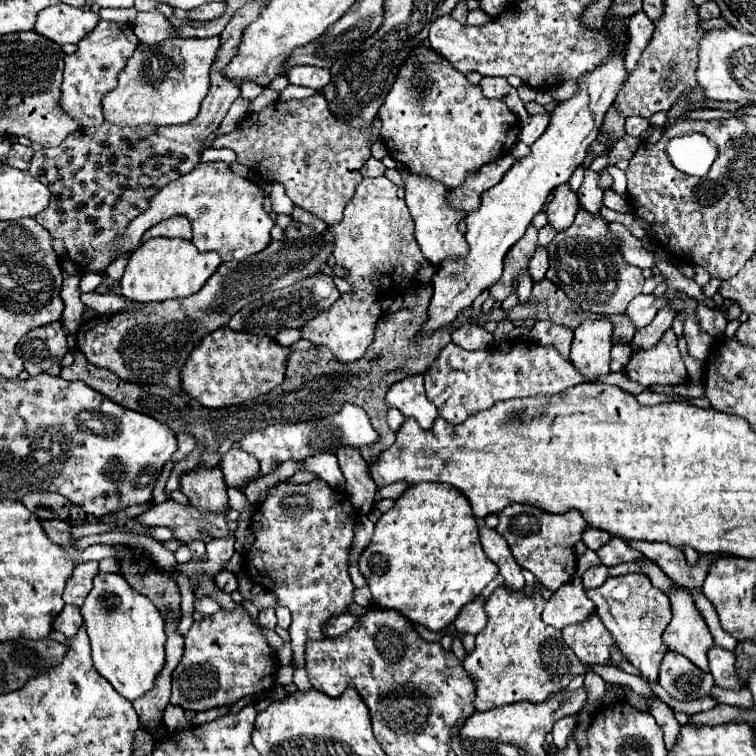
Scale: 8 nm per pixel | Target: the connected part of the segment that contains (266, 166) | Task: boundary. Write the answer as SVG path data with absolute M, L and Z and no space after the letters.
M312 95L308 99L278 99L262 111L250 111L234 131L226 135L218 135L210 147L214 149L232 149L238 155L238 163L258 171L260 175L268 175L270 183L282 183L286 195L294 201L294 205L304 211L318 215L326 225L338 223L342 219L342 209L352 199L356 185L362 181L360 167L370 157L370 127L366 131L354 131L352 127L336 121L336 117L328 111L324 95Z

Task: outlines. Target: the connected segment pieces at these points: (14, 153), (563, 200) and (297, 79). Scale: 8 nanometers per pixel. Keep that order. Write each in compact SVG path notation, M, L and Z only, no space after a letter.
M14 143L12 149L10 149L10 155L8 155L6 163L10 167L16 167L16 169L28 169L28 163L30 163L32 155L34 155L32 147L24 147L20 143Z
M568 183L560 185L554 191L554 199L546 205L546 215L548 215L548 223L556 229L556 231L564 231L570 227L570 223L574 221L574 215L578 211L578 197L576 193L570 191Z
M296 65L292 67L292 71L288 71L288 79L294 85L302 85L302 87L312 87L316 91L324 89L324 85L328 85L330 81L330 71L322 69L322 67L310 67L310 65Z

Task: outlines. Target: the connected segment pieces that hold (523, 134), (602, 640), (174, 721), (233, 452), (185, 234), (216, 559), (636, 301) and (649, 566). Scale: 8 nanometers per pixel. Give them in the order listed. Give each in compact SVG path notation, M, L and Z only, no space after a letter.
M548 113L528 115L528 117L522 121L522 127L520 127L520 139L522 139L526 145L532 145L532 143L546 131L548 119L550 119Z
M590 615L582 625L568 625L562 629L566 645L576 653L582 663L598 665L610 659L612 635L608 635L606 627L600 623L598 615Z
M166 705L162 723L164 723L166 729L172 731L172 733L174 733L174 731L184 731L184 729L192 727L192 723L186 721L186 717L184 717L184 709L180 709L180 707L176 707L176 705Z
M236 445L222 457L220 467L228 487L244 489L252 479L260 477L260 467L256 463L256 457L246 451L240 451Z
M184 215L178 217L170 217L158 225L154 225L152 229L148 229L142 235L142 241L148 241L152 237L178 237L178 239L192 239L192 231L190 231L190 221Z
M230 533L228 537L212 539L206 545L204 557L200 557L196 561L188 561L188 563L180 565L178 569L182 573L186 573L192 583L194 583L194 575L196 573L212 573L212 575L216 575L218 571L222 571L224 563L234 555L234 541L236 541L234 539L234 533Z
M652 293L650 295L638 295L630 301L626 313L630 315L632 323L636 323L636 329L640 327L646 327L654 317L656 313L662 309L662 307L668 307L672 305L672 309L681 311L684 309L684 302L680 299L668 299L668 297L654 297Z
M646 557L630 563L622 563L608 568L609 576L616 577L627 573L642 573L646 575L652 582L652 584L663 591L665 594L669 594L673 589L678 588L665 573L653 562Z

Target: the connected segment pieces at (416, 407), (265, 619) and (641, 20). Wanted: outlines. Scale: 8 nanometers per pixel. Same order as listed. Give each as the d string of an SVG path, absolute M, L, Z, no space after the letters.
M412 375L394 383L386 393L386 405L400 409L404 417L414 417L422 429L432 427L438 417L436 407L426 397L422 375Z
M262 609L258 613L258 623L264 629L276 629L276 613L274 613L274 609Z
M638 11L628 19L628 33L630 33L630 45L626 53L628 71L634 71L642 49L648 45L648 39L652 37L652 31L654 31L654 23L648 19L644 11Z

